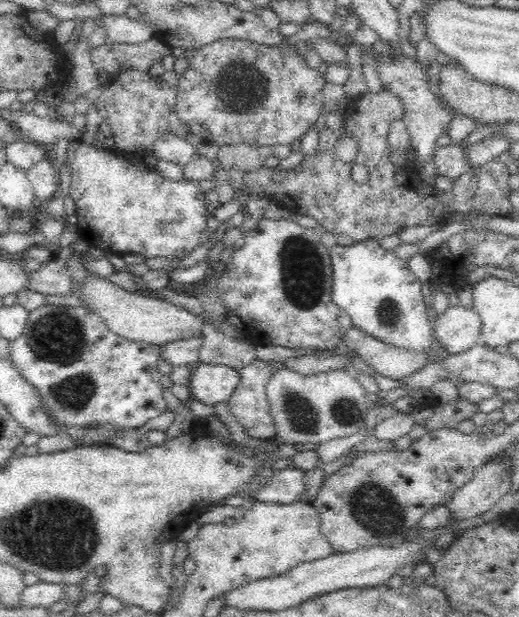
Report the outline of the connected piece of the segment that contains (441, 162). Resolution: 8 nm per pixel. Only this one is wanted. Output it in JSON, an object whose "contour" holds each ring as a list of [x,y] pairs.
{"contour":[[[465,141],[440,146],[434,154],[434,166],[438,170],[437,175],[445,176],[454,182],[463,176],[471,168],[466,155],[464,155]]]}

